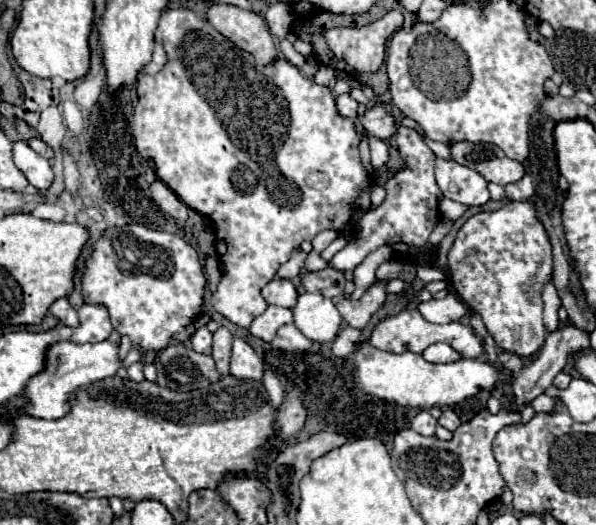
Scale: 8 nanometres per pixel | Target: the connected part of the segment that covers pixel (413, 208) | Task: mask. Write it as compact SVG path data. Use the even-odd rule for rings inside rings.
M402 125L396 131L396 145L398 145L400 157L404 159L404 167L400 171L396 171L384 183L386 199L382 201L382 205L376 207L374 211L364 213L364 217L360 221L362 231L358 233L358 239L354 243L348 243L340 253L336 253L332 257L330 265L336 267L338 271L356 269L368 253L376 251L380 245L384 245L388 241L406 243L410 247L424 247L424 245L428 245L428 237L430 237L432 229L440 223L438 205L444 199L444 195L438 189L436 179L434 179L436 155L428 149L424 139L416 131L402 127Z

